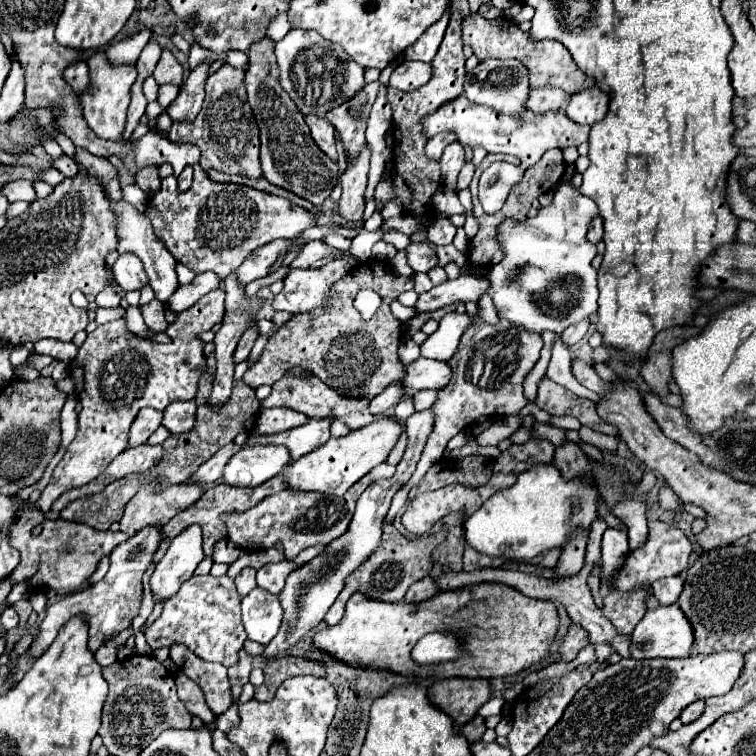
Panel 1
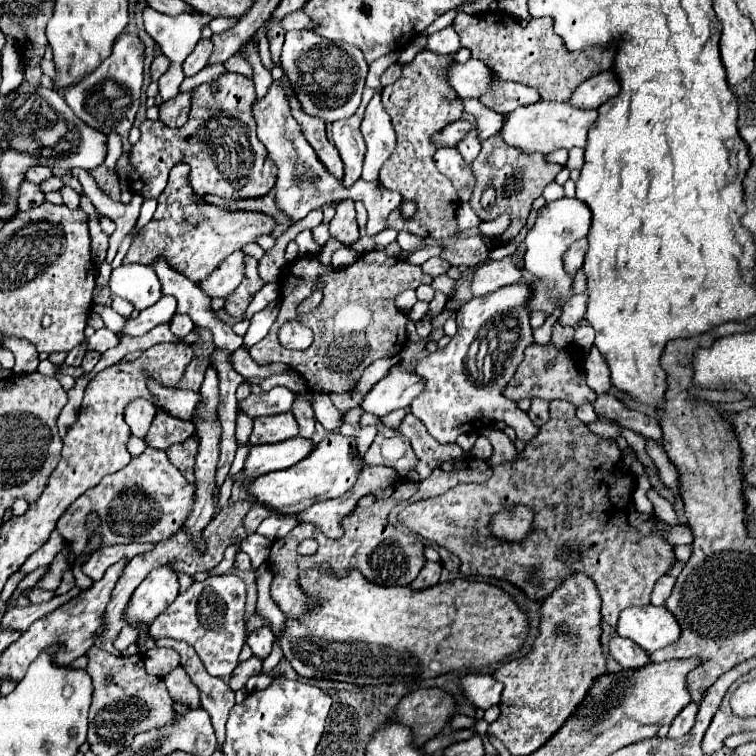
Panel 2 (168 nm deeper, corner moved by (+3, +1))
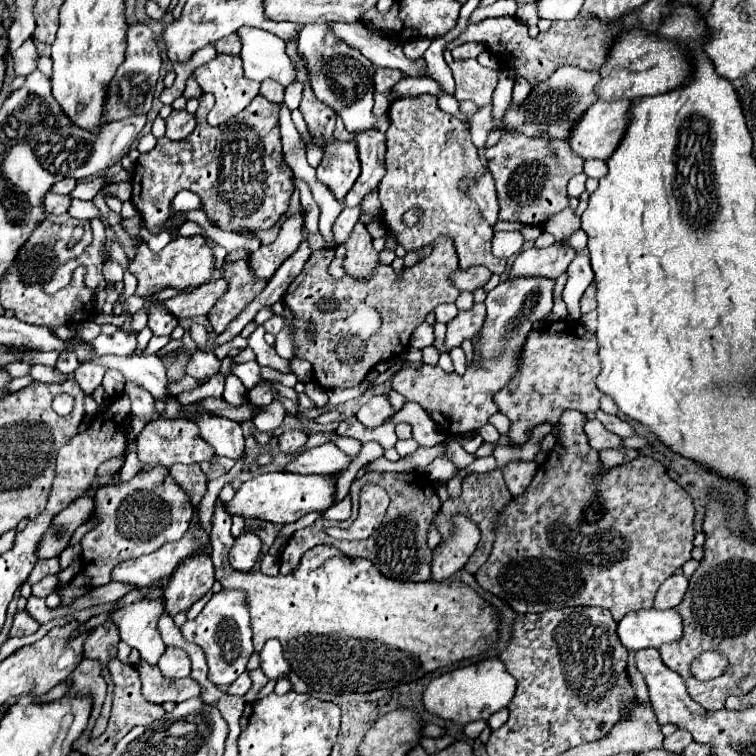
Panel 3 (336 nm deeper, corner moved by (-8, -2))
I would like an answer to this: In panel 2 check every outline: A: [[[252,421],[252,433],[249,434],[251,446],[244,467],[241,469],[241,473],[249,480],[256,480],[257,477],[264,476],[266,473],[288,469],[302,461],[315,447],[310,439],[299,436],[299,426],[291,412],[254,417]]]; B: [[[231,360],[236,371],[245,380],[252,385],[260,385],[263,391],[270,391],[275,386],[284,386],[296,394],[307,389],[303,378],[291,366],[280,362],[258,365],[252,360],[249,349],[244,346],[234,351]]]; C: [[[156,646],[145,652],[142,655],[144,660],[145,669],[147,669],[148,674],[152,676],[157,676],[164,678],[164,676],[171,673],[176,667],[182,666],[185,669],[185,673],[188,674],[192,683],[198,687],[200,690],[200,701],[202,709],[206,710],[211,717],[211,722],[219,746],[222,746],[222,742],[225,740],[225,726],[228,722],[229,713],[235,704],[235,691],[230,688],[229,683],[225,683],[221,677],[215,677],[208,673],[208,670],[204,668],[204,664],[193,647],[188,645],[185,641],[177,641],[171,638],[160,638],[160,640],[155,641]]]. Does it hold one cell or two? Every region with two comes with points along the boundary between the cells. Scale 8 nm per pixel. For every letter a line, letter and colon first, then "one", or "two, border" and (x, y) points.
A: two, border (298, 436), (292, 436), (277, 442), (251, 445)
B: two, border (294, 372), (292, 370), (281, 374), (272, 374), (267, 378), (253, 376), (247, 379)
C: two, border (156, 646), (173, 648), (177, 652), (180, 665)

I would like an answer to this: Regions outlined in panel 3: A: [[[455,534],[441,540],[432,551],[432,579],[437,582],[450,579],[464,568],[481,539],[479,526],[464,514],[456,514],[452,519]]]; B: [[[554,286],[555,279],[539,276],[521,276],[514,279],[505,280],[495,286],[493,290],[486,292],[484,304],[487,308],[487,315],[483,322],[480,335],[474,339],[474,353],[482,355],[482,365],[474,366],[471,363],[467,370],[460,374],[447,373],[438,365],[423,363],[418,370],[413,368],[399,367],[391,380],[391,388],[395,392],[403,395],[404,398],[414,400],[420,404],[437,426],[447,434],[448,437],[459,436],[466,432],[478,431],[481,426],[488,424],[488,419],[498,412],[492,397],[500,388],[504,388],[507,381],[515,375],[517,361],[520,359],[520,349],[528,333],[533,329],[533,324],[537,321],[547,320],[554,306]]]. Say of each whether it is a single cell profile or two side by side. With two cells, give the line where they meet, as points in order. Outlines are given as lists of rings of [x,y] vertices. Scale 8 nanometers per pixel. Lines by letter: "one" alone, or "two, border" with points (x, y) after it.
A: one
B: one

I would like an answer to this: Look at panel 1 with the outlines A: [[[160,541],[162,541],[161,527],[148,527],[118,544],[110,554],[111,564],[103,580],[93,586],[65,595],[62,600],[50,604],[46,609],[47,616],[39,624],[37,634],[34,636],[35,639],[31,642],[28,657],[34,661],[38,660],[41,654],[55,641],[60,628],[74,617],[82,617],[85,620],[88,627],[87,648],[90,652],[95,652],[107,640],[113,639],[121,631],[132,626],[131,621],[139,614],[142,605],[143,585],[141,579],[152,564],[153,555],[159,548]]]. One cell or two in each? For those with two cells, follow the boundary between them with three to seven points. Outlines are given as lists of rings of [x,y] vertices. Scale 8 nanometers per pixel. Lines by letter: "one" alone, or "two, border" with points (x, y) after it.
A: one

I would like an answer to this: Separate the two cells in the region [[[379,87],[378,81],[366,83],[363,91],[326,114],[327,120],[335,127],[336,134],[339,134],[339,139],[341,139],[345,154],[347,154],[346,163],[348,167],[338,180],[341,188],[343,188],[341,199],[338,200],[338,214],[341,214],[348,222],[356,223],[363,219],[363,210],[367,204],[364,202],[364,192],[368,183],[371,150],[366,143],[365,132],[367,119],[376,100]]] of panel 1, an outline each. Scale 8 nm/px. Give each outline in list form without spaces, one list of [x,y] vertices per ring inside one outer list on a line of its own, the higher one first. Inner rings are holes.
[[[378,81],[366,83],[363,91],[347,102],[327,112],[326,118],[339,134],[350,167],[363,148],[366,148],[366,123],[380,87]]]
[[[368,144],[360,152],[352,165],[341,174],[338,183],[343,188],[341,199],[338,200],[338,214],[348,222],[359,222],[365,210],[364,192],[368,183],[371,150]]]

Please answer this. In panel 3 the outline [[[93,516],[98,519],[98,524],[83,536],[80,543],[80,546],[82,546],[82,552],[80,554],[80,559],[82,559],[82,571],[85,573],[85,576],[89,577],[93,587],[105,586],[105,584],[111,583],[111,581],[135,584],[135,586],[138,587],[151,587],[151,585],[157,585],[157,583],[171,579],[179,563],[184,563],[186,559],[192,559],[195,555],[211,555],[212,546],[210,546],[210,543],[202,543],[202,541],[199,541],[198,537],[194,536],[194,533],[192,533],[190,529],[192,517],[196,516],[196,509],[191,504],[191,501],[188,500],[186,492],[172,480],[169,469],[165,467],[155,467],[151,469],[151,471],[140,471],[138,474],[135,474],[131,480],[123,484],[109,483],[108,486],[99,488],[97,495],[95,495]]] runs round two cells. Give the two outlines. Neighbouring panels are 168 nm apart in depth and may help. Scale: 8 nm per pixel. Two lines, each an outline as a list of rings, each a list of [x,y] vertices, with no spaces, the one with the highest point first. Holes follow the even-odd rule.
[[[155,467],[151,471],[140,471],[123,484],[109,483],[99,488],[93,516],[98,524],[81,539],[80,559],[83,573],[93,587],[98,587],[111,583],[117,564],[152,554],[167,543],[181,540],[192,525],[196,509],[186,492],[172,480],[169,469]]]
[[[187,529],[181,540],[167,543],[152,554],[117,564],[112,571],[112,581],[151,587],[171,579],[179,563],[195,555],[211,555],[211,551],[210,543],[202,543],[191,529]]]

